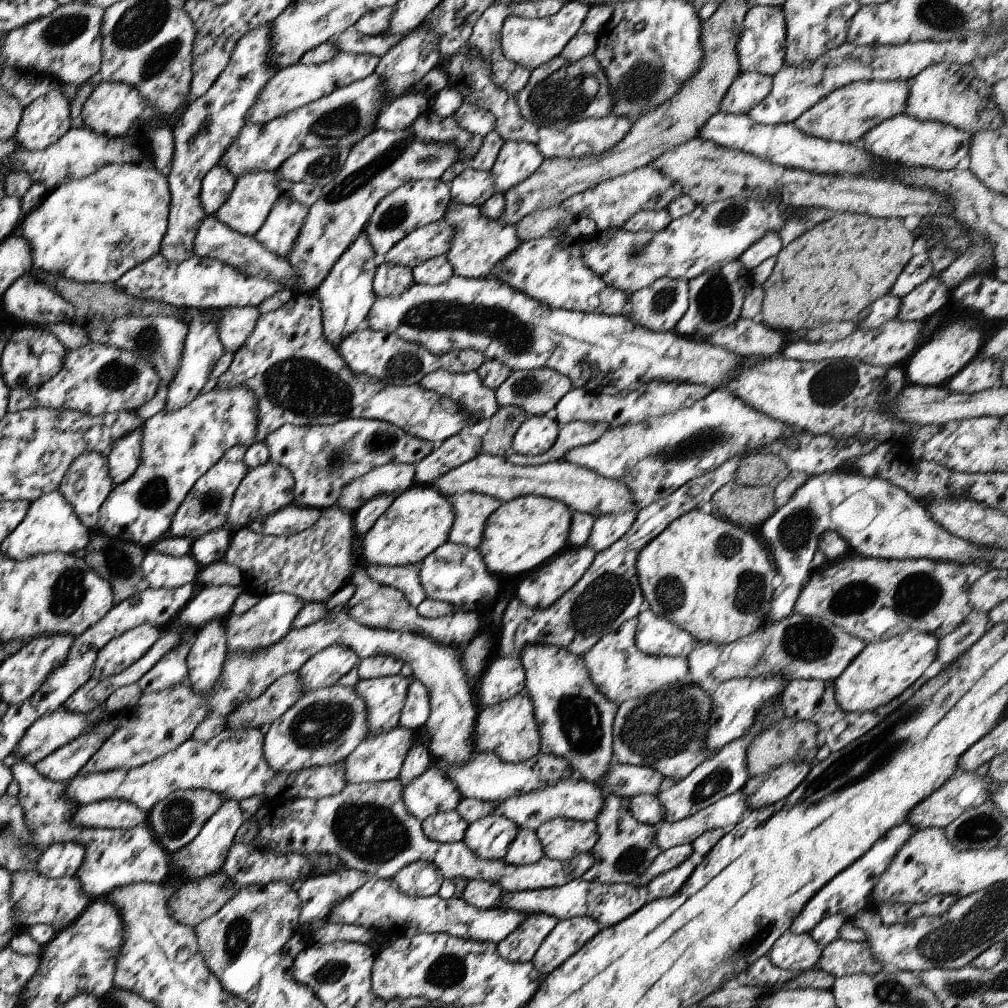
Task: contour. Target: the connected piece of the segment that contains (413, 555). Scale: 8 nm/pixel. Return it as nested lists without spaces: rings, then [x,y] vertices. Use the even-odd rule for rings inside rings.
[[[414,484],[396,497],[362,537],[360,560],[365,565],[402,566],[421,563],[449,540],[454,517],[453,504],[447,495],[434,486]]]

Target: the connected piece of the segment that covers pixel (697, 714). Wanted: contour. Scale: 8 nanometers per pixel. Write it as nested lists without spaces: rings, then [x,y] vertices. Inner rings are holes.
[[[680,683],[668,686],[670,689],[648,696],[648,694],[635,699],[624,701],[615,714],[613,724],[613,756],[615,762],[628,763],[638,766],[655,768],[663,778],[672,778],[679,781],[688,776],[701,762],[709,759],[715,752],[703,746],[707,728],[711,725],[711,695],[706,695],[702,687],[690,683],[680,686]]]

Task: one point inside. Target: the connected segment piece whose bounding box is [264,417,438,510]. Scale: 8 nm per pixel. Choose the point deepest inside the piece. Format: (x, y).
(322, 459)

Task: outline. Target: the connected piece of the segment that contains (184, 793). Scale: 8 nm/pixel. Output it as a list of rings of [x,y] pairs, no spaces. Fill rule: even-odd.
[[[178,789],[163,798],[148,813],[147,824],[156,840],[170,855],[192,842],[208,819],[222,806],[224,798],[210,789]]]

